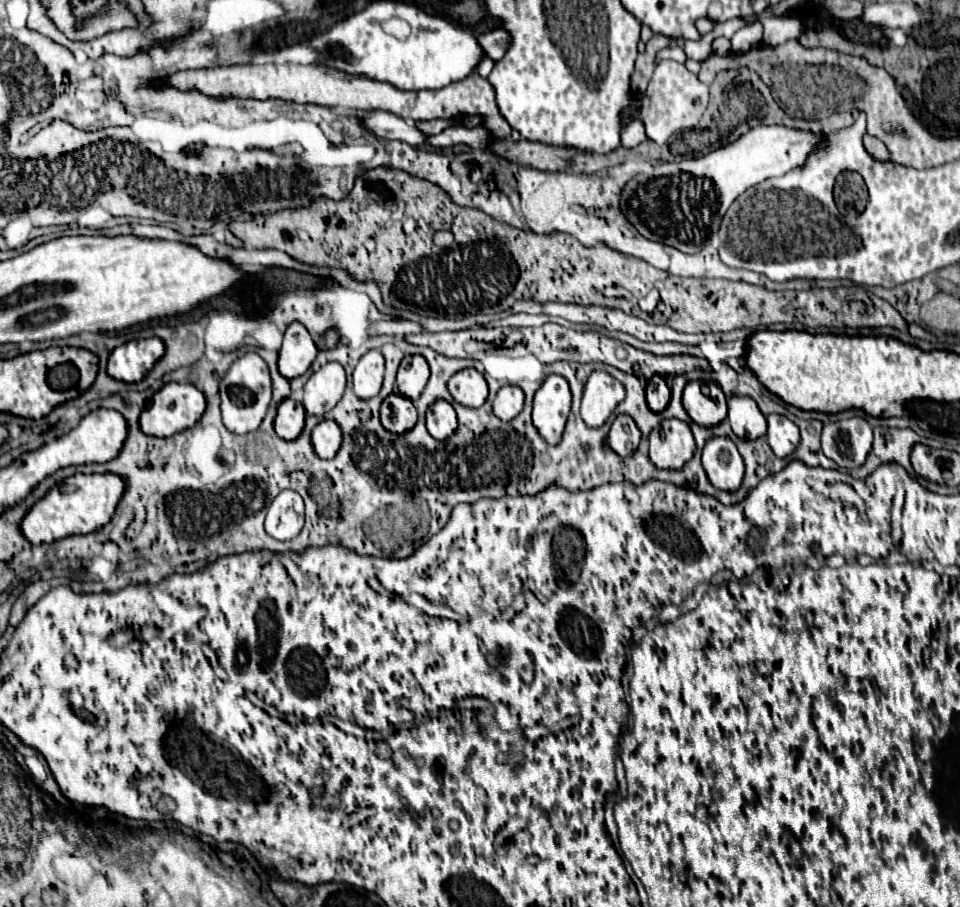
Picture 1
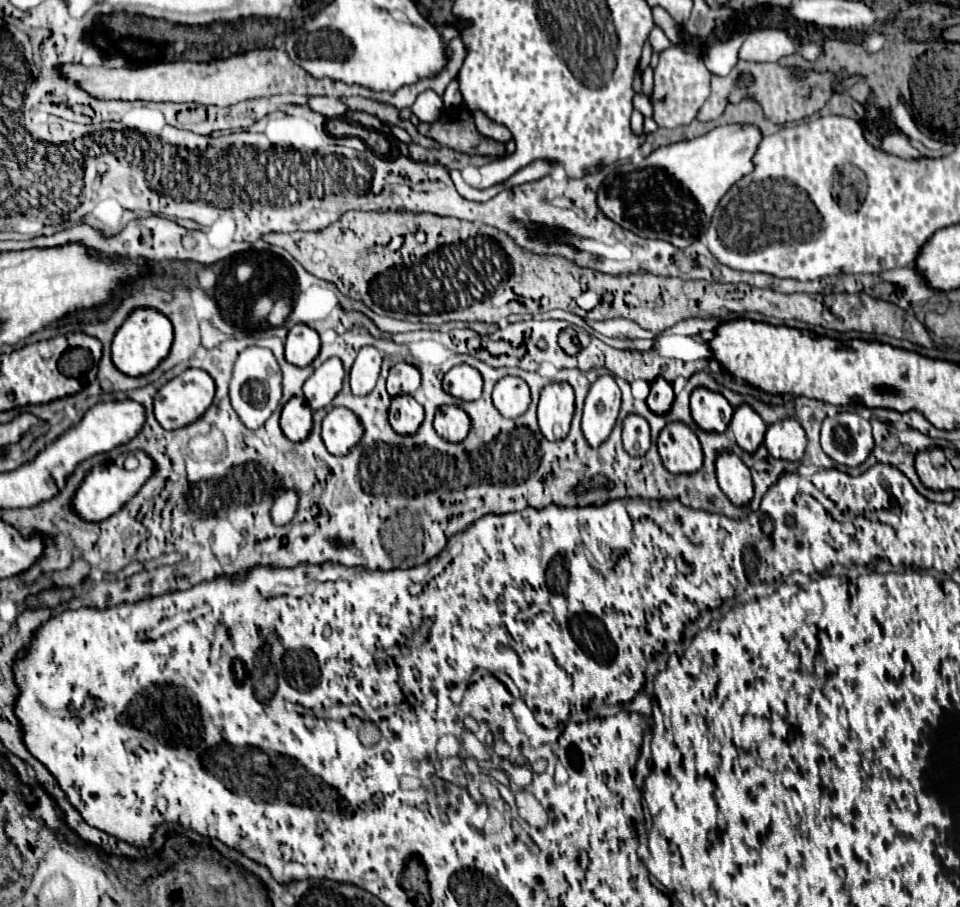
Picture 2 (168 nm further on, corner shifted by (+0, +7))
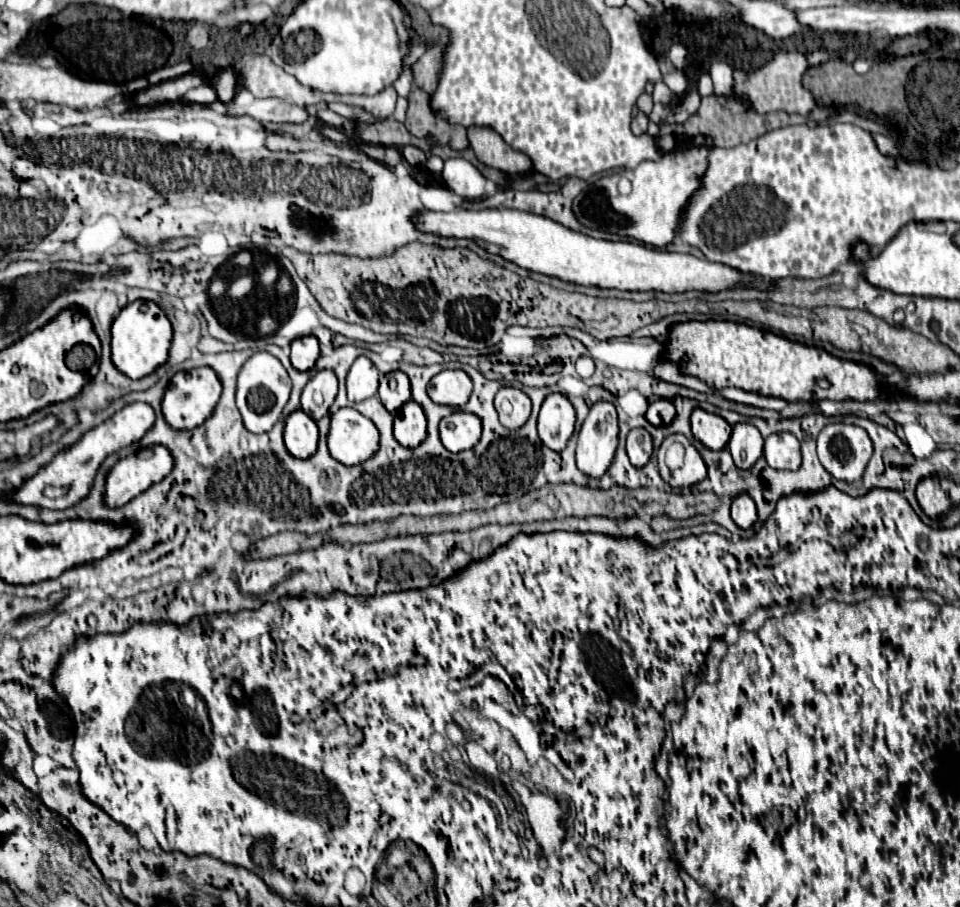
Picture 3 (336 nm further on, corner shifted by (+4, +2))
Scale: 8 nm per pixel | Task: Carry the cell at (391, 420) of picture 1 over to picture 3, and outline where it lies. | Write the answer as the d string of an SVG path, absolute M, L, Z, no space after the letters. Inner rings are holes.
M409 401L395 413L395 439L403 447L417 447L427 439L427 419L423 409L415 403Z

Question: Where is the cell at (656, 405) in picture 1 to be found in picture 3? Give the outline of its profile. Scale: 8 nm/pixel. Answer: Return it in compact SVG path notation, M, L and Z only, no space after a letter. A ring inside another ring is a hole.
M657 399L649 405L647 409L647 421L655 427L663 427L663 425L669 425L673 419L675 419L675 407L671 401L667 399Z

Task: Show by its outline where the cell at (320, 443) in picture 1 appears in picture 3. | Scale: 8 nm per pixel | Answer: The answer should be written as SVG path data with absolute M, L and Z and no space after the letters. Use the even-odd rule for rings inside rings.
M351 407L339 409L331 417L329 453L343 465L359 465L379 449L379 429L367 417Z

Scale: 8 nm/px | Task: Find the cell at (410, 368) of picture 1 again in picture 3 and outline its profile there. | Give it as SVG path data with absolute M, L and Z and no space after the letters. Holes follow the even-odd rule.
M391 371L381 377L379 381L379 397L383 407L389 413L395 413L407 401L411 401L411 385L409 377L401 371Z

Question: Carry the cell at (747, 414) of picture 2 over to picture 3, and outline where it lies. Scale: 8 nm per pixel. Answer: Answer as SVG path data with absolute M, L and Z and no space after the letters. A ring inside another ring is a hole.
M737 423L729 439L729 451L739 469L749 469L763 455L763 437L761 433L747 423Z

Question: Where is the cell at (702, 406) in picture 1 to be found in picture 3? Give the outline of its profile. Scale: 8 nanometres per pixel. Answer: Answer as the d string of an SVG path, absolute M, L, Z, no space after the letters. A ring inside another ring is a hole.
M695 409L691 415L691 427L695 439L699 439L705 447L719 451L727 445L731 437L731 425L713 413L707 413L703 409Z

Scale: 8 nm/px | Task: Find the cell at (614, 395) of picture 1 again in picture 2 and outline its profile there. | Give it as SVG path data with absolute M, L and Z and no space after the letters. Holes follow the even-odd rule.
M611 374L599 376L591 386L583 408L583 434L593 448L609 436L617 420L619 406L621 390L615 384L615 378Z

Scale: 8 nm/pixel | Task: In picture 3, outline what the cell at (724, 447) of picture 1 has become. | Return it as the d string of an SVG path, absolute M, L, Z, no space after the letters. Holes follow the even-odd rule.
M739 495L737 499L733 499L731 517L739 529L749 529L757 521L757 509L753 499L749 495Z

